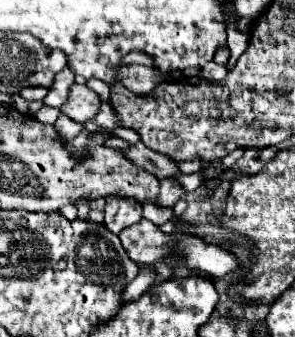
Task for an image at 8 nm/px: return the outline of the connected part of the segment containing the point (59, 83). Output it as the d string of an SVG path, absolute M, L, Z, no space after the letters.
M68 67L62 69L56 75L54 85L50 87L48 95L44 97L44 103L50 105L50 107L62 107L62 103L66 103L66 97L68 97L68 91L70 91L72 83L74 83L74 73Z

